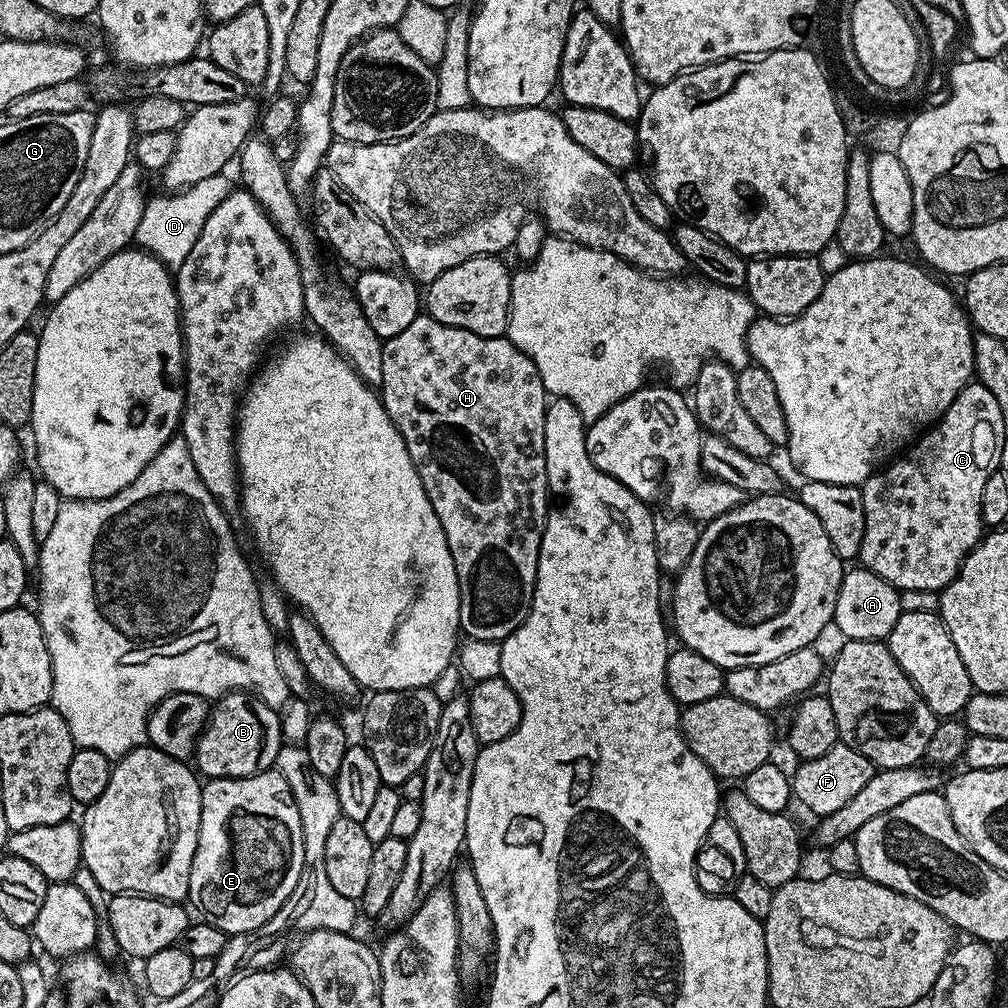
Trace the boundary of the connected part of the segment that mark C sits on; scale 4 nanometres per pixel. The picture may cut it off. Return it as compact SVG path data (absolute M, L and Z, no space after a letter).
M969 382L958 394L958 398L950 402L940 419L903 455L893 459L883 470L873 472L872 477L864 481L862 491L866 530L862 534L859 563L900 592L943 590L956 577L964 559L975 550L985 535L982 489L990 474L994 474L1000 467L1004 430L1002 411L998 408L997 399L986 386L979 382Z

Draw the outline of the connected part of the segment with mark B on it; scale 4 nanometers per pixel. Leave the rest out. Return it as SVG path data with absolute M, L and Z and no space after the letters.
M228 692L211 705L208 725L196 743L194 768L201 777L229 780L267 772L275 765L282 752L280 744L280 715L266 706L251 692Z

